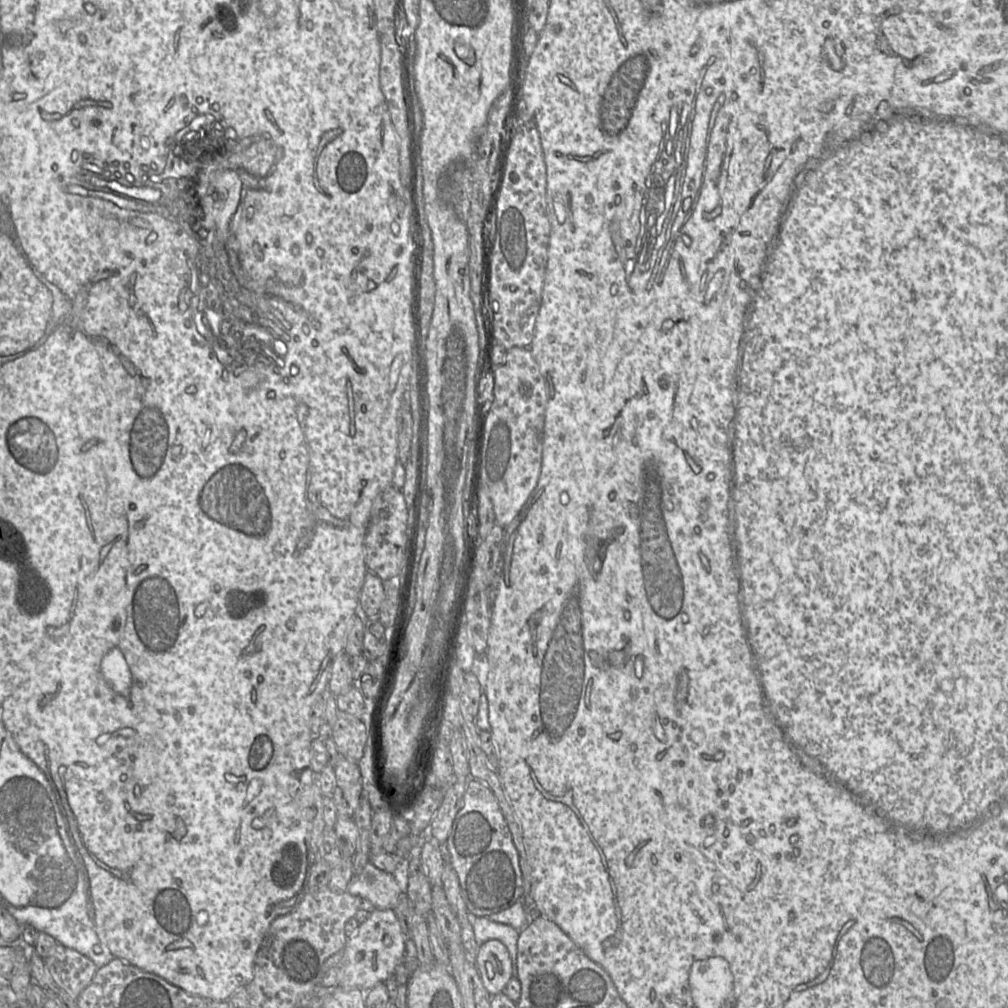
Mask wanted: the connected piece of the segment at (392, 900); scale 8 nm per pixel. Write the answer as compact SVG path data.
M368 862L359 875L354 875L346 892L368 901L375 909L394 909L402 893L393 874Z

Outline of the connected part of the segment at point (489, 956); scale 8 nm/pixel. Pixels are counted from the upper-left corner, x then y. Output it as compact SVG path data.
M493 939L479 946L475 966L490 995L503 992L512 977L512 964L506 946Z

